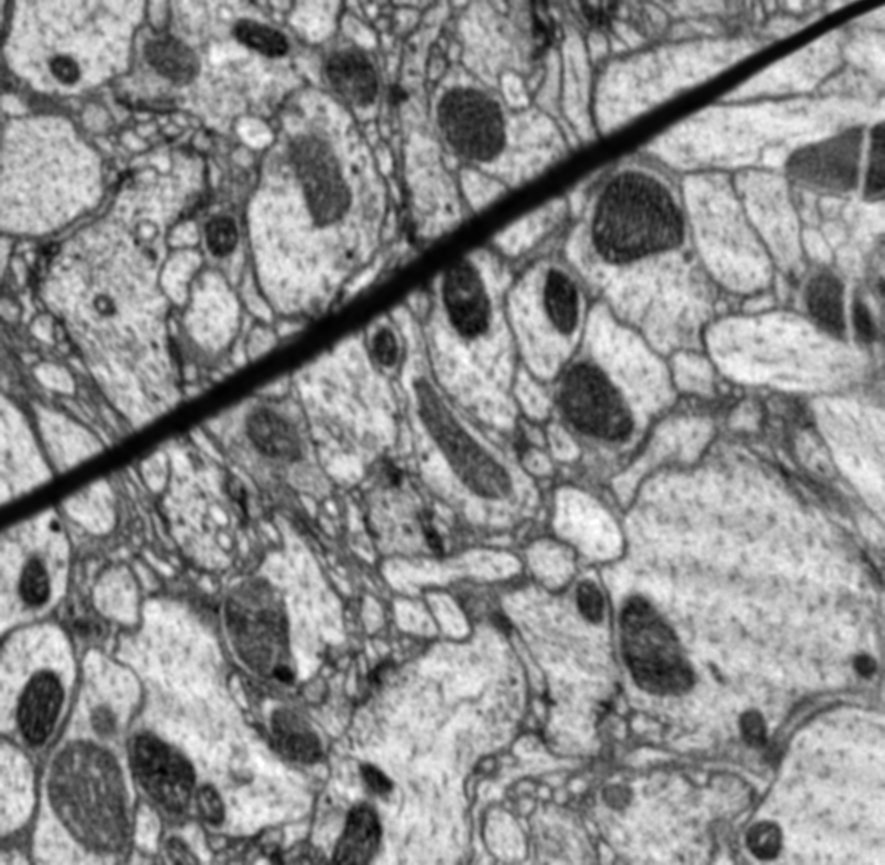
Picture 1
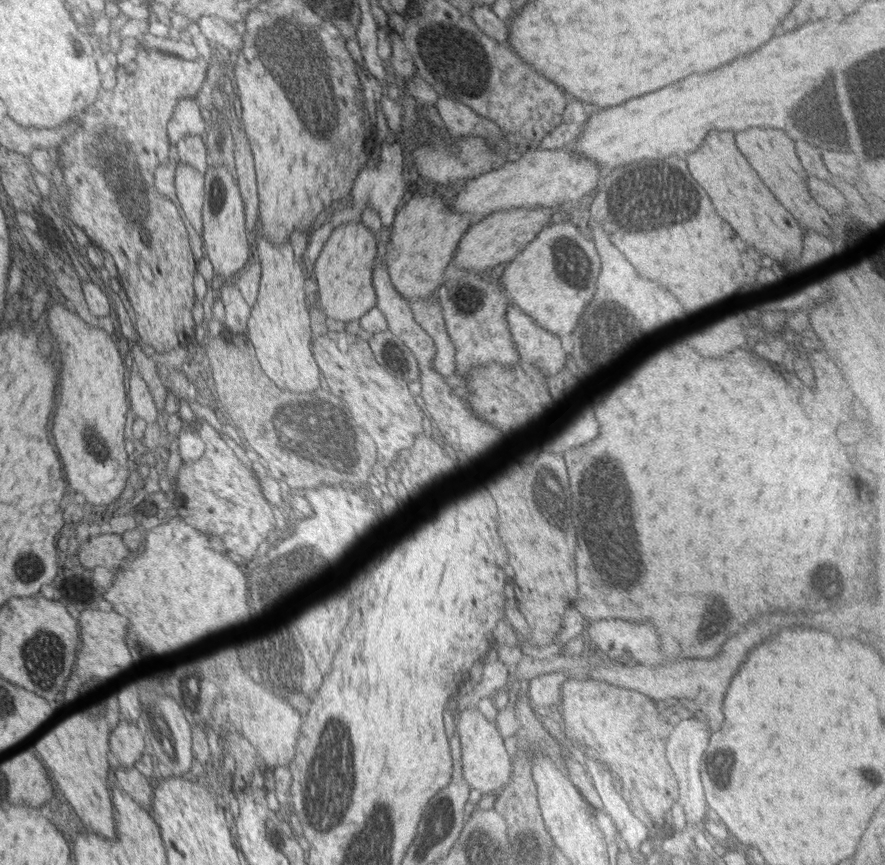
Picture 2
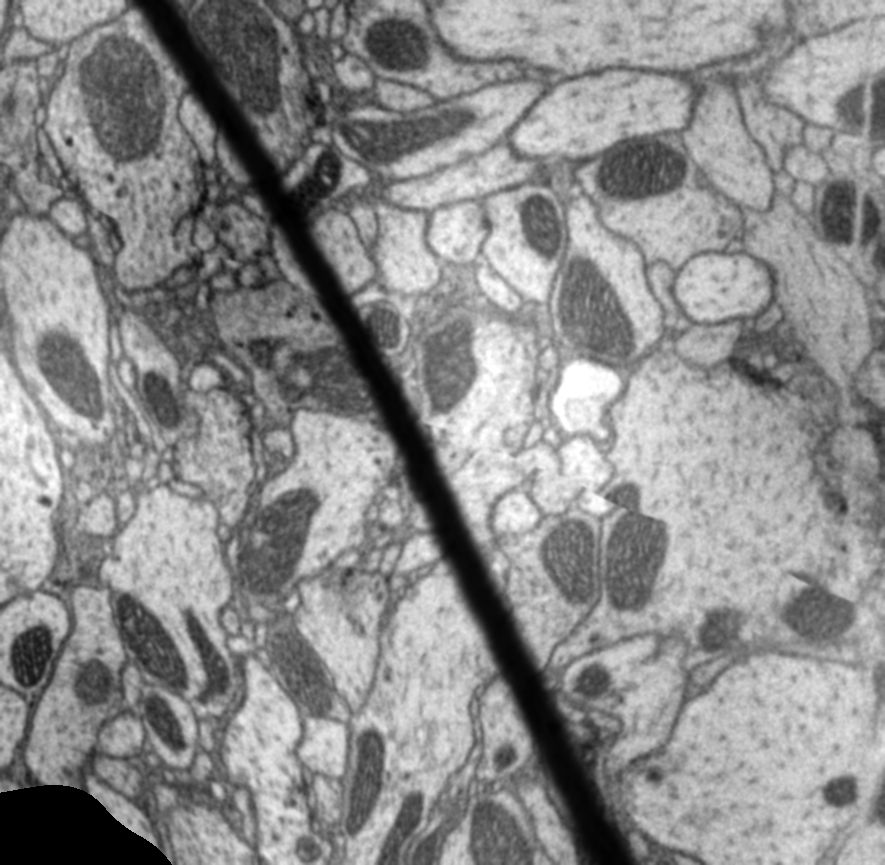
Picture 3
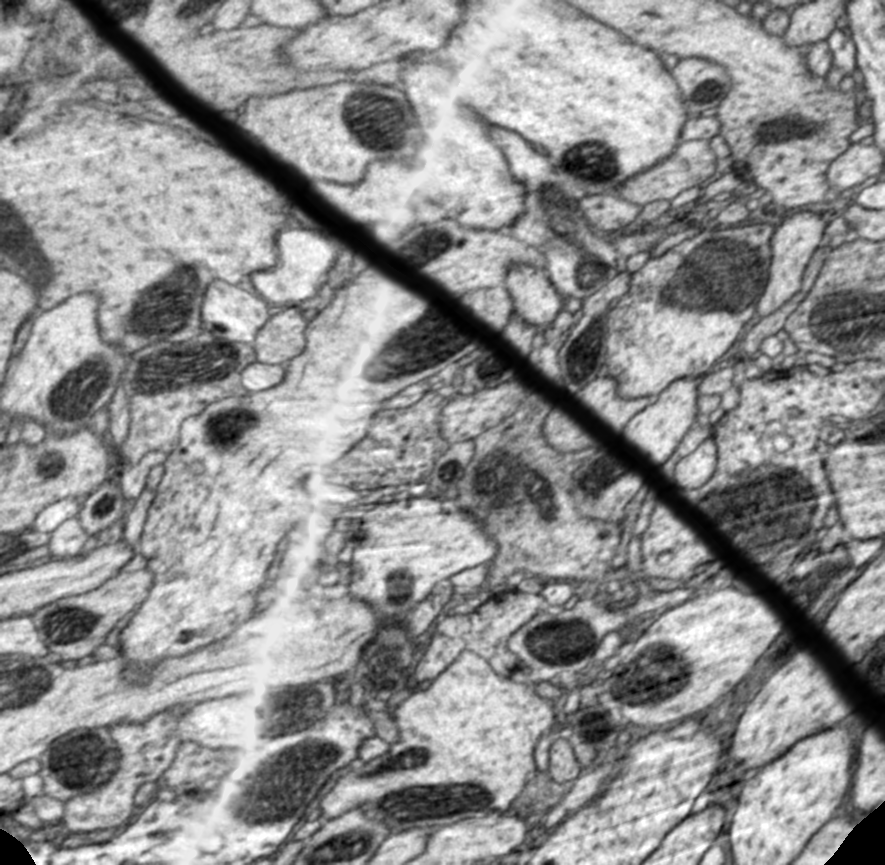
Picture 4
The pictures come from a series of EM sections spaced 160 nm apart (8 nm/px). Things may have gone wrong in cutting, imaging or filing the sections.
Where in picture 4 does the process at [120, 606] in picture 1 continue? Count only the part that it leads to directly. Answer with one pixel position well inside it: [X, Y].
[562, 766]

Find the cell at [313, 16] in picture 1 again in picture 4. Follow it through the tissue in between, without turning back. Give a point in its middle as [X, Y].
[796, 237]

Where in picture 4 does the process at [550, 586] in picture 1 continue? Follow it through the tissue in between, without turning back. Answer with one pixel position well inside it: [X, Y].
[282, 337]

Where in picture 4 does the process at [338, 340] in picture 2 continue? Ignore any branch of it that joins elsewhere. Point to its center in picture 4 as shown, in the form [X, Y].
[467, 417]

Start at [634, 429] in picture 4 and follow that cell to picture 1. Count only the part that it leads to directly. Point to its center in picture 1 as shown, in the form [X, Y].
[214, 315]

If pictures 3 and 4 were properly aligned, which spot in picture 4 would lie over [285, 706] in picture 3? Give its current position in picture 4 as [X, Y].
[281, 758]

